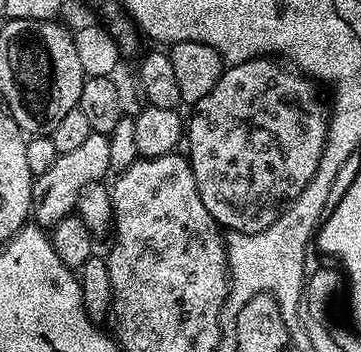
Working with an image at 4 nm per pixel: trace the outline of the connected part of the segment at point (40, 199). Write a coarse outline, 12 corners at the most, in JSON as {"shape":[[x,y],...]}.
{"shape":[[93,133],[32,184],[31,218],[51,229],[110,171]]}

